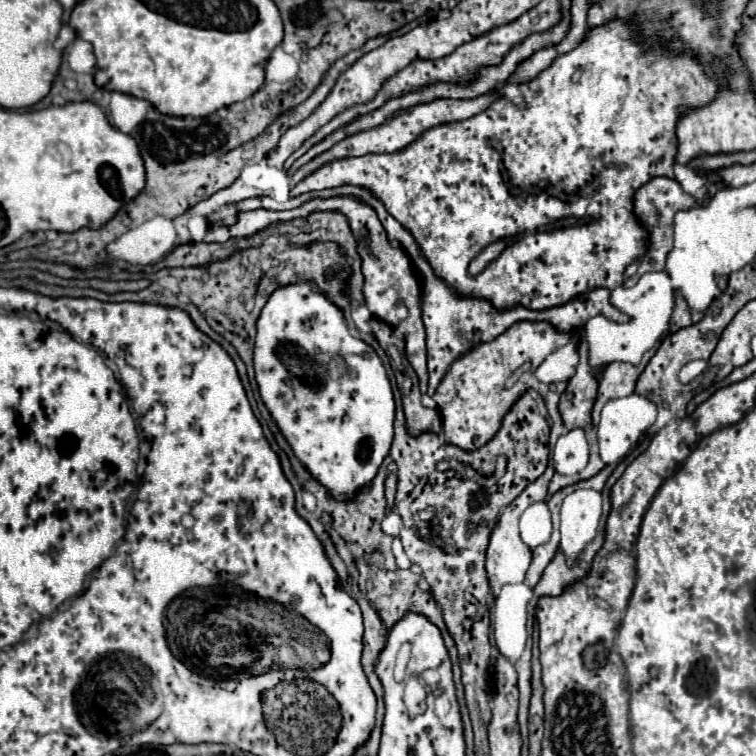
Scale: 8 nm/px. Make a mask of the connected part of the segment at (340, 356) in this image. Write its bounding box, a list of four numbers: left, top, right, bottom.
[255,281,393,499]

